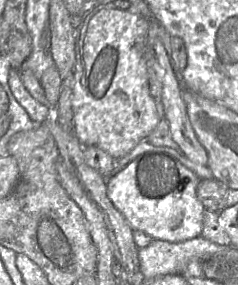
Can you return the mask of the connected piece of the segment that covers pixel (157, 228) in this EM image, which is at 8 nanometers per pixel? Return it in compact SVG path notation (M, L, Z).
M167 152L147 153L108 176L106 187L109 199L123 214L133 230L142 231L153 240L179 243L201 236L206 211L197 197L197 186L201 180L173 155Z

